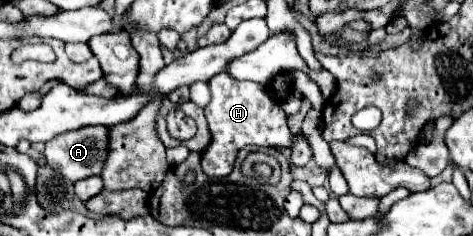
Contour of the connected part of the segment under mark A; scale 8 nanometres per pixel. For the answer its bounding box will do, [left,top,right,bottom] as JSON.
[44,127,108,183]

